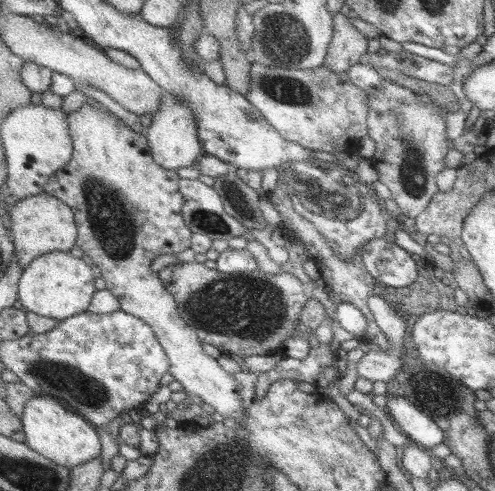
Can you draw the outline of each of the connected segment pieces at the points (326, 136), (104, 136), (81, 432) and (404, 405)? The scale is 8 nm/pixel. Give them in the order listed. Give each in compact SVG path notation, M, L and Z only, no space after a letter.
M254 62L249 69L250 92L245 98L284 140L310 152L358 152L360 139L367 136L369 96L349 82L346 72L330 72L323 65L295 69Z
M84 104L77 112L66 114L66 118L73 144L72 157L70 157L70 161L66 167L55 172L48 180L46 180L44 193L54 196L54 198L61 200L64 204L68 204L70 205L70 208L73 208L77 227L77 239L75 240L76 246L82 249L85 260L100 269L100 274L102 275L101 278L106 282L106 290L109 290L118 299L122 312L127 312L132 316L138 317L140 320L145 321L145 323L152 329L154 336L156 336L156 340L158 340L163 346L166 358L168 358L168 364L170 366L168 377L172 380L178 380L178 382L184 387L184 392L186 392L188 396L198 396L198 398L202 400L202 403L212 406L212 408L224 416L224 418L228 418L228 416L233 416L234 418L238 417L236 418L236 422L238 423L237 429L240 427L243 428L242 421L244 420L245 410L242 407L242 397L240 396L241 387L239 386L239 382L234 378L232 373L226 372L226 370L219 365L217 360L214 360L212 356L209 356L204 352L202 349L204 343L198 338L194 328L190 327L180 316L176 299L174 299L170 292L167 291L164 283L160 280L159 274L156 271L153 271L153 268L151 267L153 259L161 254L179 254L179 252L184 252L184 250L190 248L192 233L184 223L181 214L183 207L183 196L179 191L179 182L181 181L181 178L178 176L177 171L166 170L160 168L158 164L155 164L154 158L150 156L150 148L148 148L145 136L134 132L116 116L112 116L110 113L102 113L94 107Z
M32 396L25 404L20 417L22 432L25 436L24 442L40 456L54 461L54 464L71 469L89 463L101 454L97 428L77 413L70 412L65 405L54 400L52 396Z
M386 392L385 408L394 424L416 445L426 449L444 442L443 430L424 411L403 396Z

